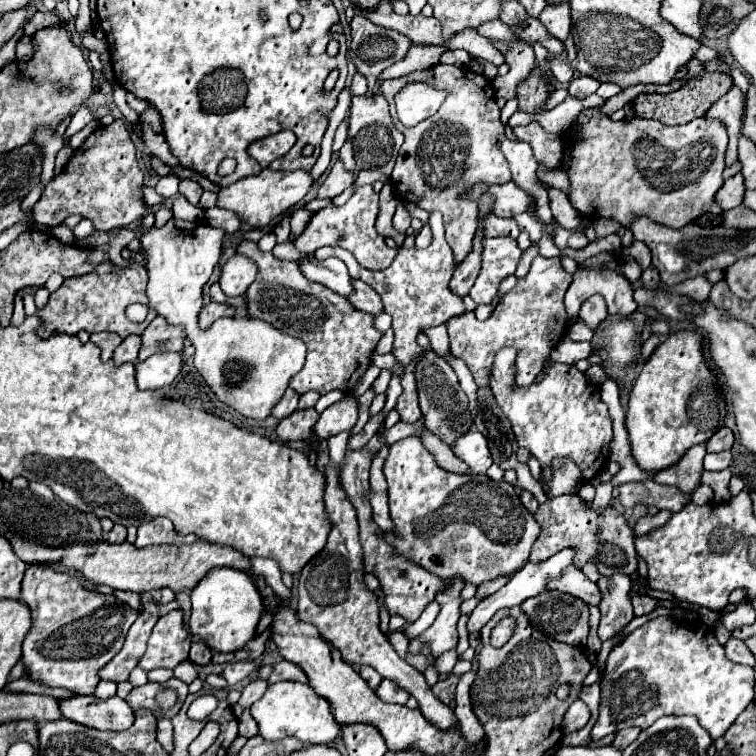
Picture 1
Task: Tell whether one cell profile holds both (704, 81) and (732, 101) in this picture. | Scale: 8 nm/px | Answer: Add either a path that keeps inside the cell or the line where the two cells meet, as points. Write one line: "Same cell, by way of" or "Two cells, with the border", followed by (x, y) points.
Two cells, with the border (705, 117), (705, 114), (715, 105), (715, 102), (717, 102), (717, 100), (720, 100), (734, 85)

